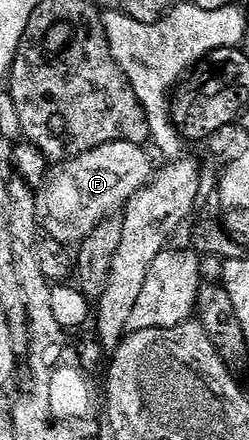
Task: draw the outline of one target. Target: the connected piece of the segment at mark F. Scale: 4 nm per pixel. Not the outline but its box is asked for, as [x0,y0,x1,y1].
[36,142,155,248]

